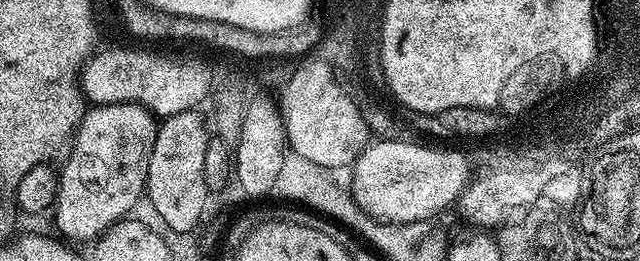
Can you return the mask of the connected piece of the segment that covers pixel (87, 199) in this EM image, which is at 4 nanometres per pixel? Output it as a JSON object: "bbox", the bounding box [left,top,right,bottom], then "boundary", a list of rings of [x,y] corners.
{"bbox":[56,105,158,243],"boundary":[[[93,105],[86,112],[68,150],[69,158],[65,166],[60,166],[57,178],[56,232],[66,242],[92,243],[112,225],[126,220],[132,214],[129,212],[136,207],[140,197],[142,200],[147,189],[151,151],[155,147],[158,124],[158,118],[141,105]]]}

